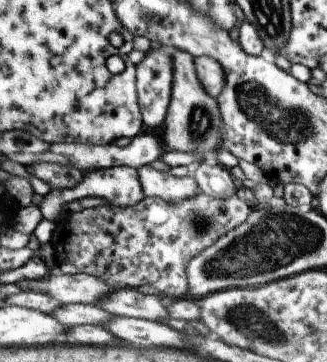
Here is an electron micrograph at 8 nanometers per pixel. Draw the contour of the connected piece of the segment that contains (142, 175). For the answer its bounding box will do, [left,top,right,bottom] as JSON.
[138,166,201,203]

